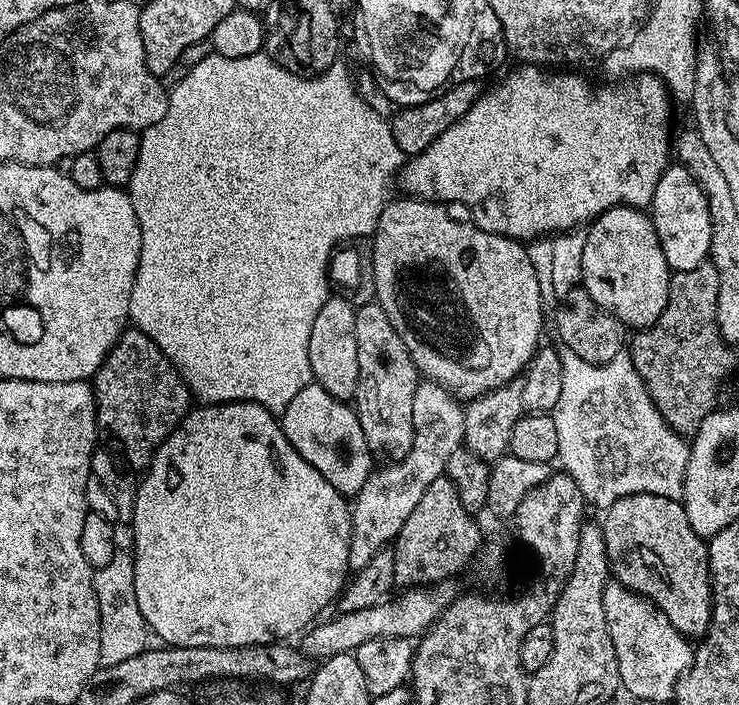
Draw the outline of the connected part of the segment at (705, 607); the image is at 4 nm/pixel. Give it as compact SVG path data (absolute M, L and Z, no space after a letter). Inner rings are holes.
M630 494L618 498L603 516L608 566L615 583L652 601L685 638L703 637L712 621L708 545L690 526L683 503L657 494Z

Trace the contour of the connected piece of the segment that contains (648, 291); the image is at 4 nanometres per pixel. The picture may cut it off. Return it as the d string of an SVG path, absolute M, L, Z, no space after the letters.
M639 208L606 210L587 225L582 246L582 287L629 329L649 328L666 310L672 272L651 215Z

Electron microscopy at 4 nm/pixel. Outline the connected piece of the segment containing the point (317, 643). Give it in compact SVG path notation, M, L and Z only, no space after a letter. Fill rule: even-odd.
M404 590L401 592L404 593L400 597L397 595L395 598L389 598L382 604L375 604L366 610L340 612L333 620L328 620L325 624L317 623L315 626L309 627L302 636L303 652L319 662L343 652L355 653L356 648L362 646L362 642L370 642L370 638L379 636L419 638L423 636L436 623L436 617L442 611L442 604L439 604L428 593L431 592L428 590Z

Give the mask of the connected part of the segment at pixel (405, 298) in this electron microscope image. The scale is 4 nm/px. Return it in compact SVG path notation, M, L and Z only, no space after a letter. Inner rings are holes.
M393 199L384 205L370 240L376 300L386 310L394 330L398 330L398 338L406 342L406 350L410 350L421 377L433 380L457 400L467 402L517 379L541 347L540 331L546 317L537 275L521 241L482 230L467 219L455 220L443 203L404 199L408 200Z

